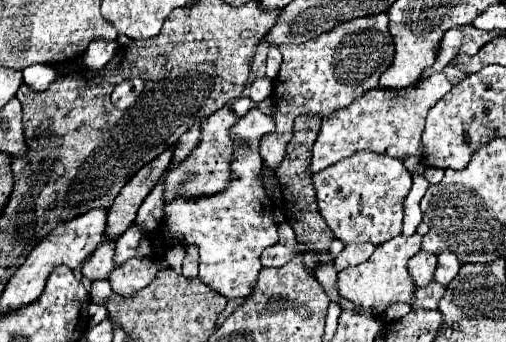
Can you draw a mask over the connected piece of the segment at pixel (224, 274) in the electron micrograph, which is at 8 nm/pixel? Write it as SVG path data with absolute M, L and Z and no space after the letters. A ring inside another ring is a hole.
M251 108L243 118L239 118L239 122L231 128L231 136L235 136L235 142L247 142L249 146L245 150L237 150L231 170L231 184L213 196L207 198L197 198L197 200L175 200L171 204L165 204L165 218L163 218L163 226L159 230L157 236L151 236L151 240L155 242L155 252L161 254L161 242L163 240L173 240L173 244L197 244L201 254L199 254L199 276L205 284L209 284L211 288L215 288L219 294L223 294L225 298L245 298L251 294L251 286L257 280L257 274L261 270L261 262L259 256L267 246L277 244L277 224L273 220L273 210L269 206L269 198L261 180L261 170L263 170L263 160L259 156L259 148L257 142L261 136L271 133L275 130L275 120L271 116L265 116L261 110Z

